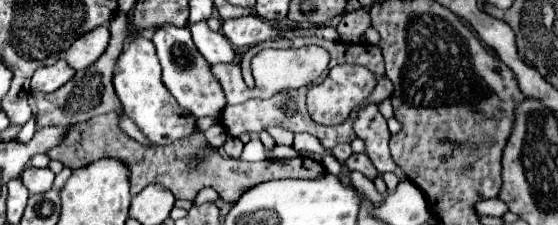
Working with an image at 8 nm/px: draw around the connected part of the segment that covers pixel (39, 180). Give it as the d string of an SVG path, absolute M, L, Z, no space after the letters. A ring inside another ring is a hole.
M46 167L46 169L24 169L22 173L22 183L28 187L30 193L46 193L48 189L52 189L52 181L54 181L54 173Z

